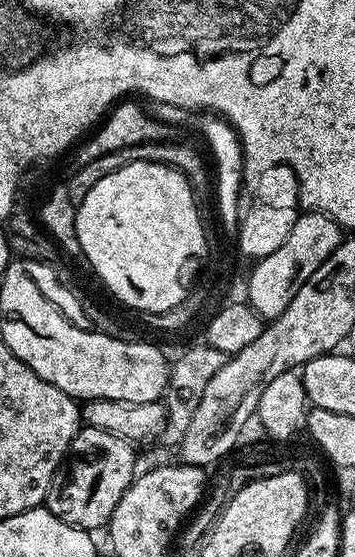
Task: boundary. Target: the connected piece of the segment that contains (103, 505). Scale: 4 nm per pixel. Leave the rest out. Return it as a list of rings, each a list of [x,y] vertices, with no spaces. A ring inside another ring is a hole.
[[[83,426],[70,446],[75,463],[71,465],[63,483],[62,480],[56,481],[50,486],[44,504],[46,510],[60,517],[60,521],[79,527],[81,531],[94,533],[97,527],[105,528],[116,505],[120,505],[120,499],[136,477],[134,447],[131,440],[116,433],[104,433],[104,429]]]

